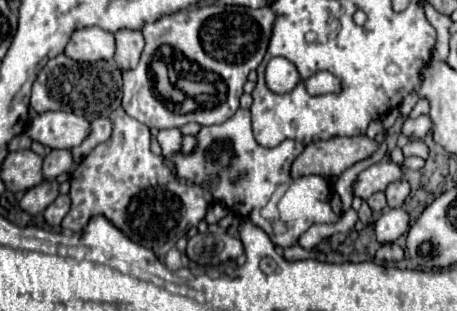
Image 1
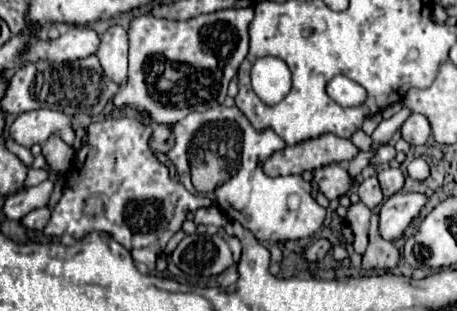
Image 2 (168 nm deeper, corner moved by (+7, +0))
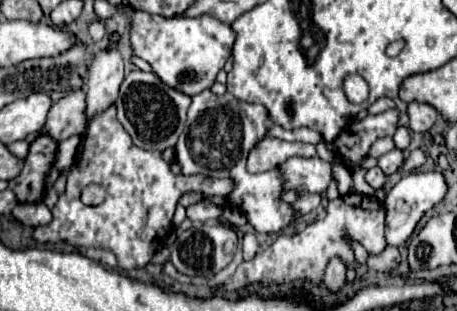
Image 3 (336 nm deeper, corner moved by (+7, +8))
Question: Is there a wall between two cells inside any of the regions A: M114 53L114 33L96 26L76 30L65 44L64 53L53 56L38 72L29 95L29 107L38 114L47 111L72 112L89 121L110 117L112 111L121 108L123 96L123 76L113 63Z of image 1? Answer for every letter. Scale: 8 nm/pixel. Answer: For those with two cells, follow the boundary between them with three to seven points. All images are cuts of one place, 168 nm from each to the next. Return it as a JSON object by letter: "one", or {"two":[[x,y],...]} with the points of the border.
{"A":{"two":[[62,53],[78,61],[92,62],[98,59],[112,61]]}}

